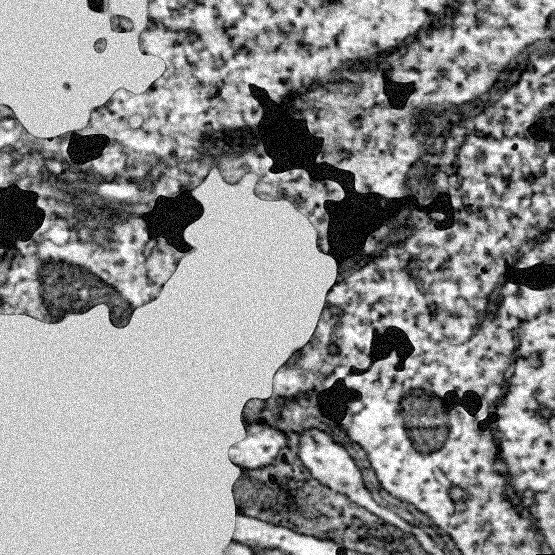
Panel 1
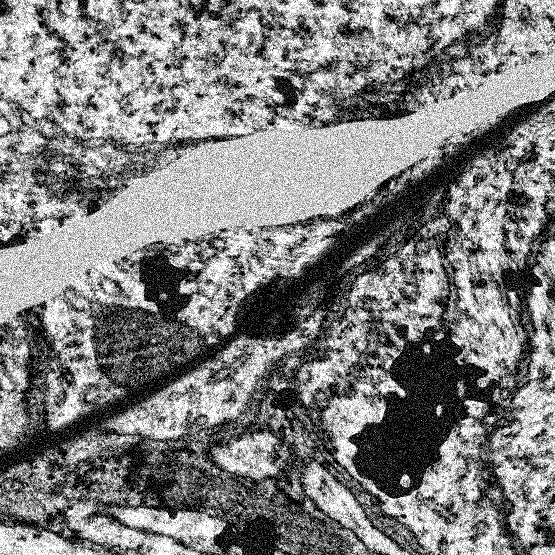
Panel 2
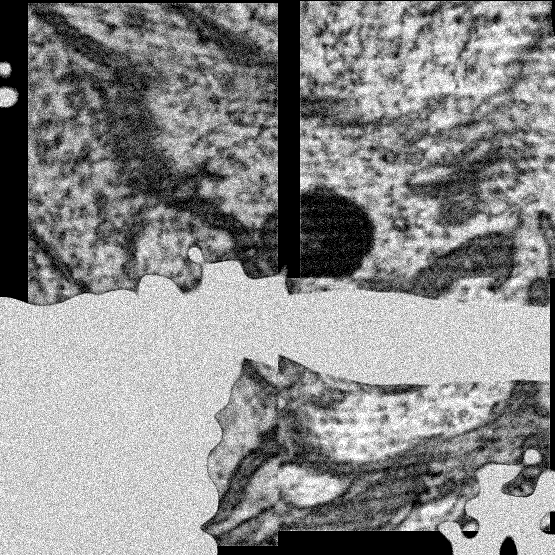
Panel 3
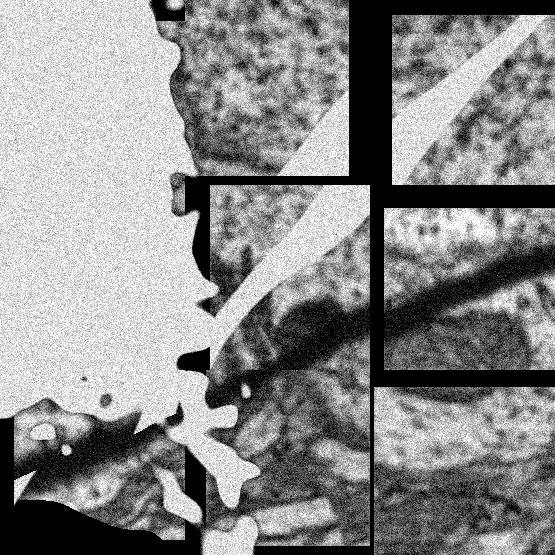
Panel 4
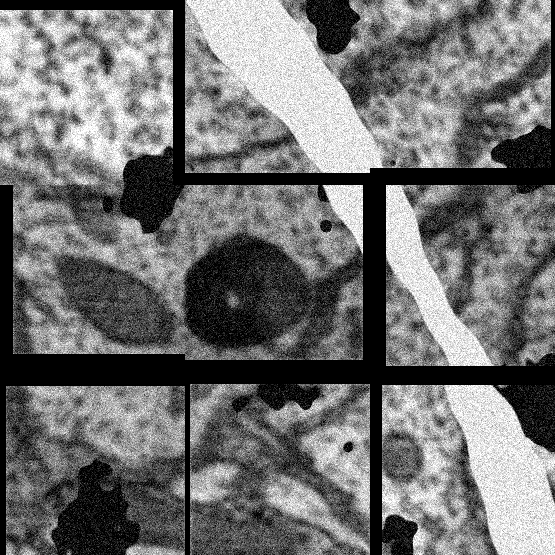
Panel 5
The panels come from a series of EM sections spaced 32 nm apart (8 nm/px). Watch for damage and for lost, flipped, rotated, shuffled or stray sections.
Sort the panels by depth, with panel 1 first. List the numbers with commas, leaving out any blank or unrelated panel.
1, 3, 4, 5, 2

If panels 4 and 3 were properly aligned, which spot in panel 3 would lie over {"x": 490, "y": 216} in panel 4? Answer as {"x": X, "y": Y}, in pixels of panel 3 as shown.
{"x": 450, "y": 110}

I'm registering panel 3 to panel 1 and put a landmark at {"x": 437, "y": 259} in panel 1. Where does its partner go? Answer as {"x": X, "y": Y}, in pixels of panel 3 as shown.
{"x": 111, "y": 218}

